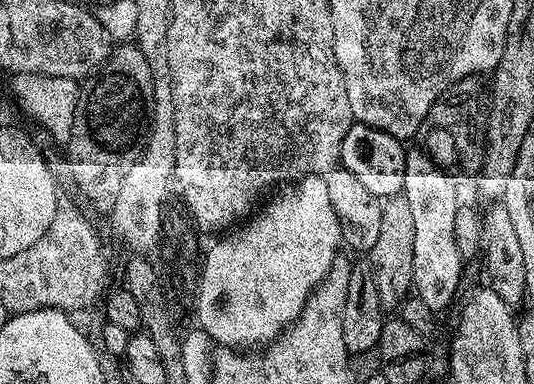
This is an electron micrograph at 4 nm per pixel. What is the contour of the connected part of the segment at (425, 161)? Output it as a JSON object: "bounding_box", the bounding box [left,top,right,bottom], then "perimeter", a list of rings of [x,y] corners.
{"bounding_box":[401,147,464,311],"perimeter":[[[415,147],[407,152],[406,162],[404,163],[404,187],[401,191],[401,196],[408,199],[408,203],[412,207],[412,228],[415,229],[416,235],[414,236],[414,242],[412,243],[412,271],[414,272],[414,288],[413,292],[418,296],[420,300],[424,300],[430,303],[435,310],[441,311],[450,300],[458,293],[458,284],[462,281],[462,264],[464,264],[464,258],[462,252],[456,247],[456,211],[460,204],[460,198],[458,198],[458,189],[454,186],[455,178],[451,174],[447,173],[445,169],[439,169],[438,164],[431,159],[421,148]]]}

